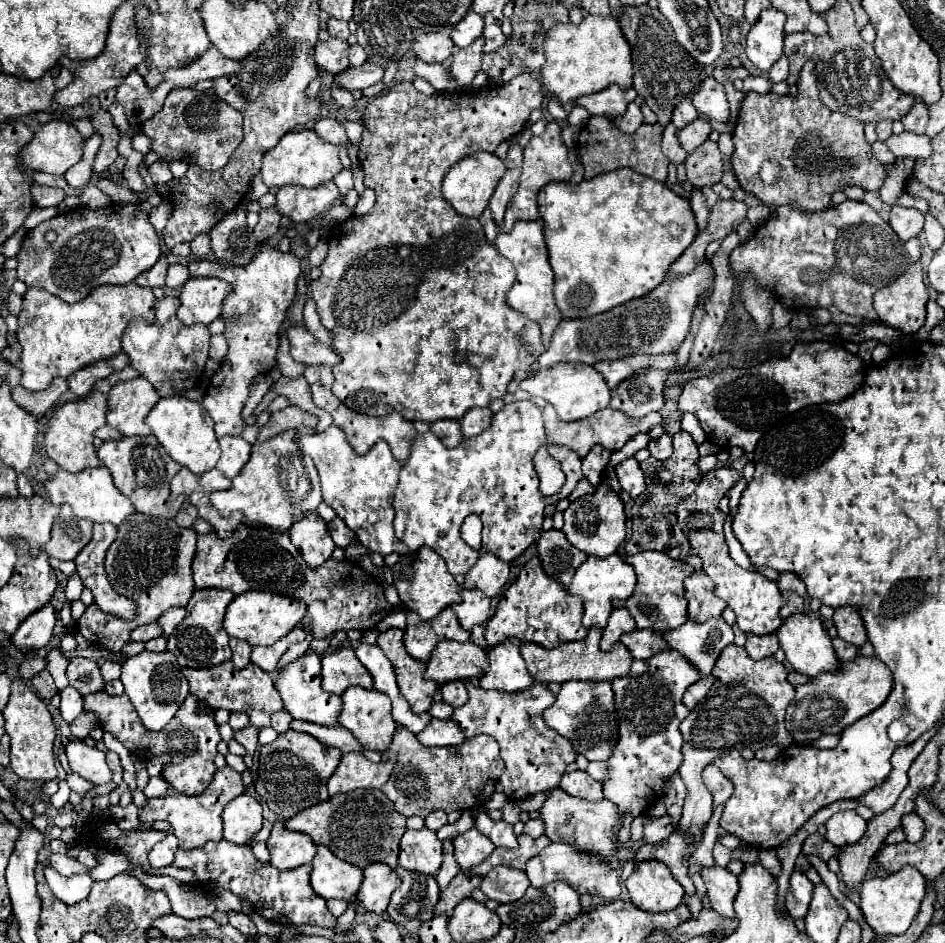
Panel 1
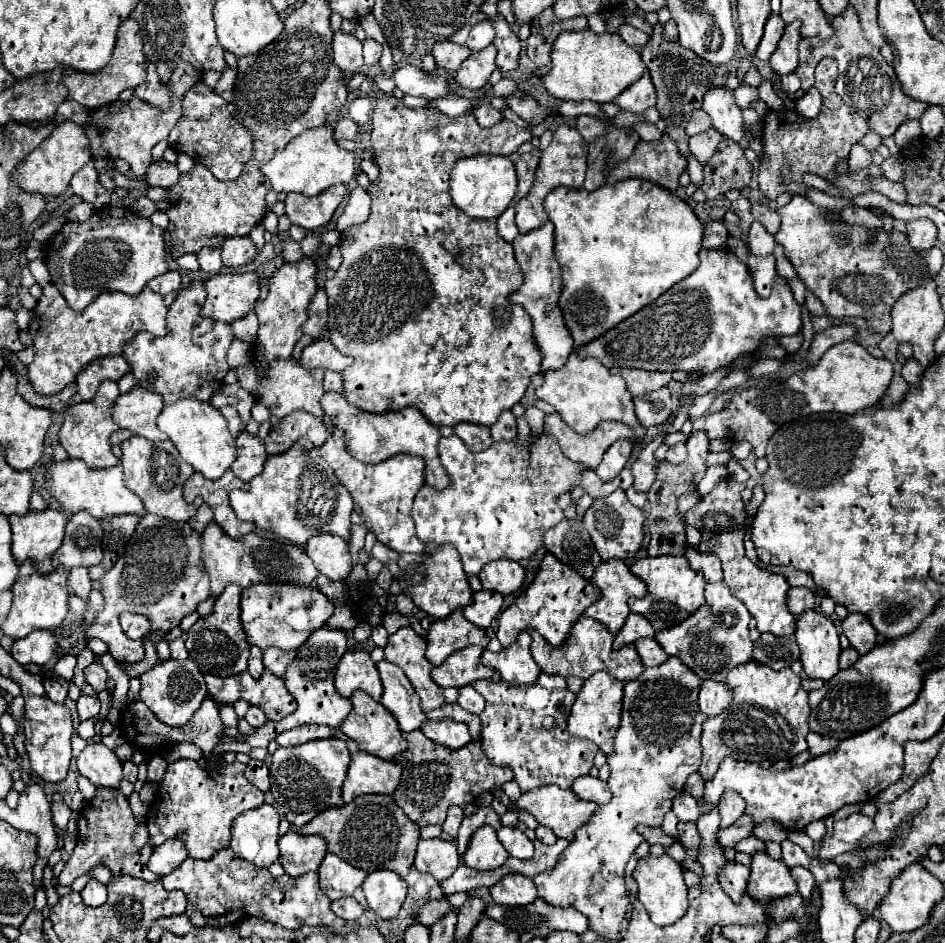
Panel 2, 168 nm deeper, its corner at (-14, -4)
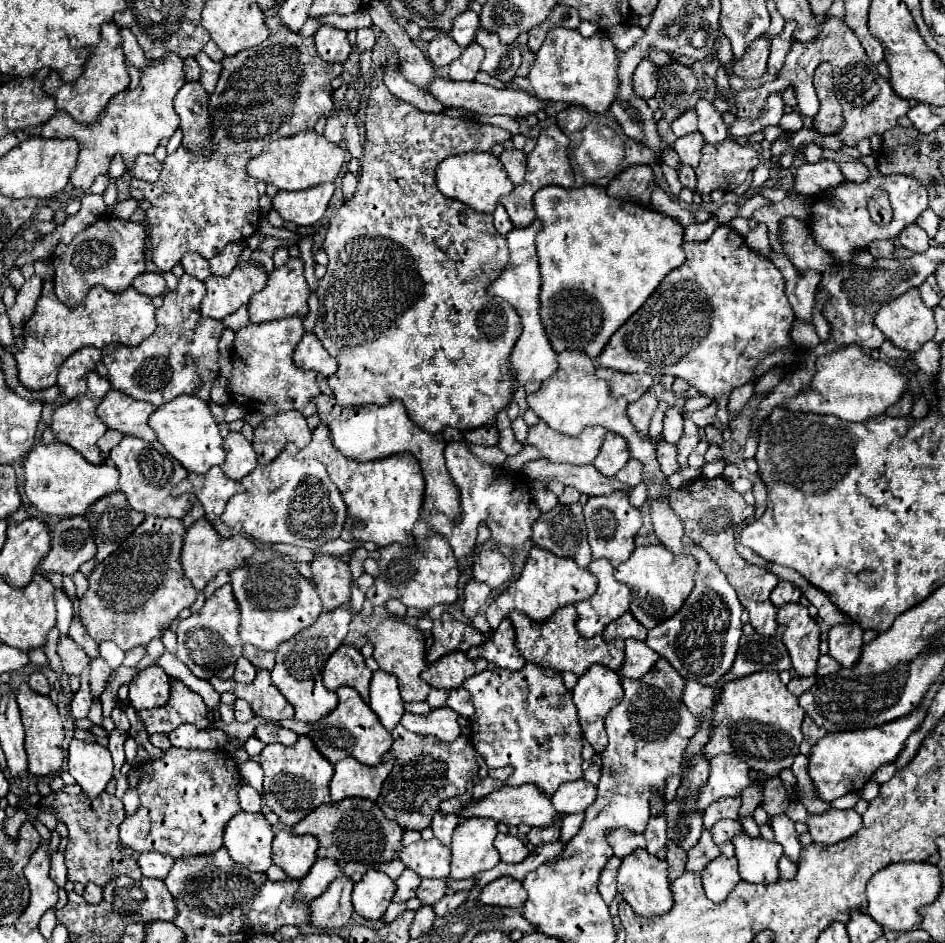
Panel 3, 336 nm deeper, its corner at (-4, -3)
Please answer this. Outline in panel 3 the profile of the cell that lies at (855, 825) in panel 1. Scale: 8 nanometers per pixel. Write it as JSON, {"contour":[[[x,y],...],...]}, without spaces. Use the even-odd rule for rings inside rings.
{"contour":[[[790,802],[786,814],[794,822],[804,822],[816,844],[836,844],[854,836],[862,828],[862,816],[850,810],[826,810],[822,814],[810,814],[800,802]]]}

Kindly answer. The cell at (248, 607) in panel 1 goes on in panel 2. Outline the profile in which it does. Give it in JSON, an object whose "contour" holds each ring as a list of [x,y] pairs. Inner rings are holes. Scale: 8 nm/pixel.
{"contour":[[[258,583],[242,591],[240,611],[242,629],[250,645],[260,647],[262,651],[268,647],[290,651],[298,649],[312,635],[314,629],[324,627],[324,623],[334,613],[334,603],[318,589],[282,583]]]}

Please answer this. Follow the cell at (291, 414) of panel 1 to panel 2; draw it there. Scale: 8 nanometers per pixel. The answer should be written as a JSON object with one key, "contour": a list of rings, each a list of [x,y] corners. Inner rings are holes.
{"contour":[[[294,411],[272,427],[270,435],[264,439],[264,445],[270,455],[276,455],[288,451],[300,437],[308,437],[314,445],[322,445],[328,435],[330,431],[320,417],[314,417],[306,411]]]}

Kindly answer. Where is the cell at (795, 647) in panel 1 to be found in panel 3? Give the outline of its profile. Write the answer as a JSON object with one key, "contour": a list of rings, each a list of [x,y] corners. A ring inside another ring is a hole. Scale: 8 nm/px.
{"contour":[[[784,604],[776,614],[776,622],[782,622],[786,626],[782,640],[790,652],[796,674],[814,676],[820,656],[820,628],[810,618],[808,608],[802,604]]]}

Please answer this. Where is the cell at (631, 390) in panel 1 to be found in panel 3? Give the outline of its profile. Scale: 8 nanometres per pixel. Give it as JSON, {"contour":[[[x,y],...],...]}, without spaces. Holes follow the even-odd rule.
{"contour":[[[646,392],[640,400],[636,400],[636,402],[632,402],[628,406],[628,416],[632,420],[632,426],[640,434],[640,438],[648,438],[650,418],[652,418],[656,406],[658,406],[658,402],[656,402],[656,398],[650,392]]]}

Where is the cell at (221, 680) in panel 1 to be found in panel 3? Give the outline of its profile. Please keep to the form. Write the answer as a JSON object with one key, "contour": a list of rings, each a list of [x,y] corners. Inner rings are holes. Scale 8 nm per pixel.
{"contour":[[[258,670],[256,680],[252,684],[237,683],[234,679],[222,680],[212,678],[210,684],[216,692],[231,692],[236,698],[242,698],[250,704],[256,716],[262,716],[272,722],[280,722],[286,718],[294,718],[294,708],[288,700],[274,688],[268,670]]]}

